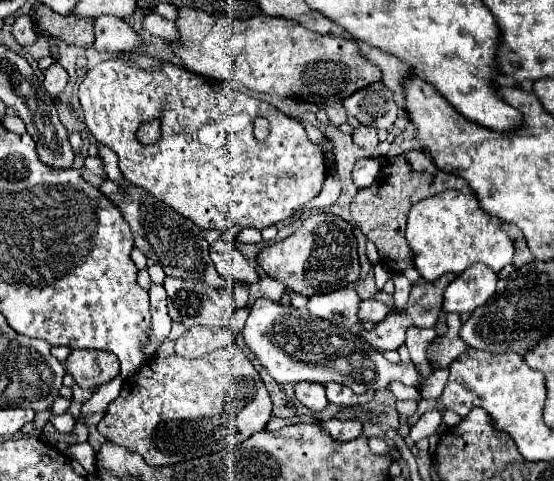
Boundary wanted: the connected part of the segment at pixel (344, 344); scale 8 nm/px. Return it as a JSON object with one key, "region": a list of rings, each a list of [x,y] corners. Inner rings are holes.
{"region":[[[258,298],[250,306],[250,316],[242,330],[244,344],[268,370],[268,374],[280,384],[296,384],[302,380],[328,384],[338,382],[352,388],[356,394],[366,390],[384,390],[392,382],[402,382],[410,386],[418,380],[414,364],[392,364],[384,354],[376,352],[368,342],[350,330],[342,330],[332,322],[322,322],[314,318],[306,308],[298,310],[294,306],[284,306],[268,298]]]}

